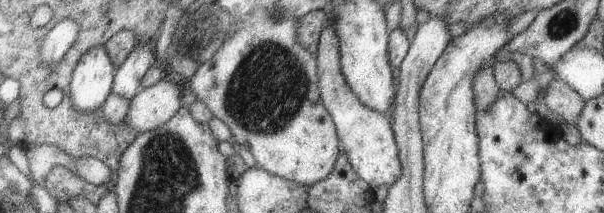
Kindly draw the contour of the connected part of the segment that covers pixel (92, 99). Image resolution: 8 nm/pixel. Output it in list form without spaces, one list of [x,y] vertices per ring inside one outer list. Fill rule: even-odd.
[[[93,46],[75,65],[70,82],[71,102],[81,112],[102,108],[112,92],[116,67],[105,46]]]

